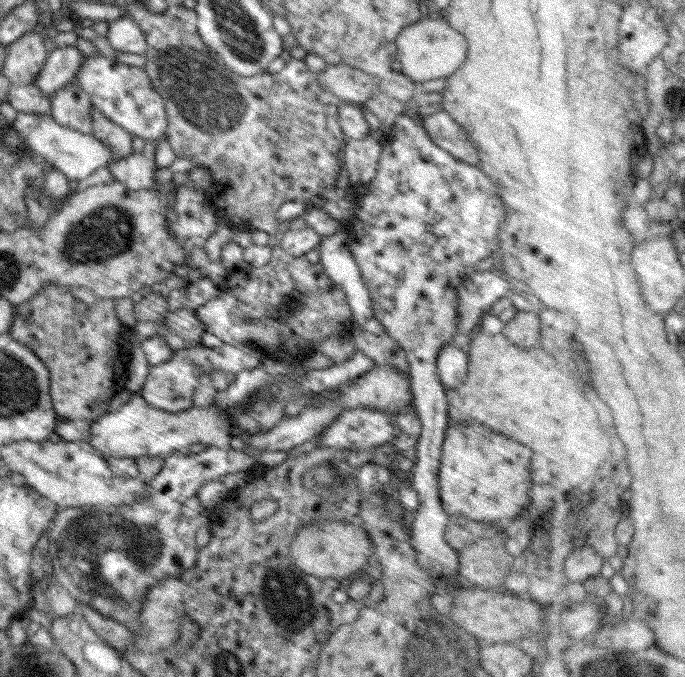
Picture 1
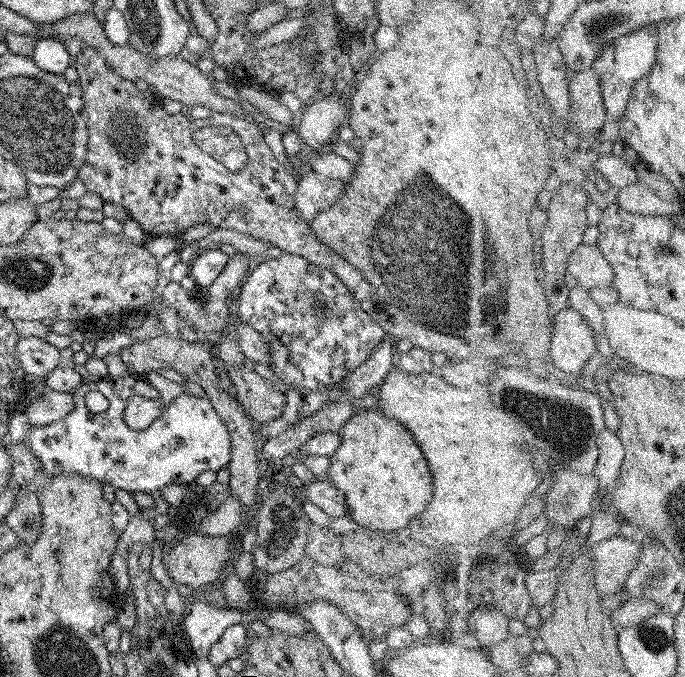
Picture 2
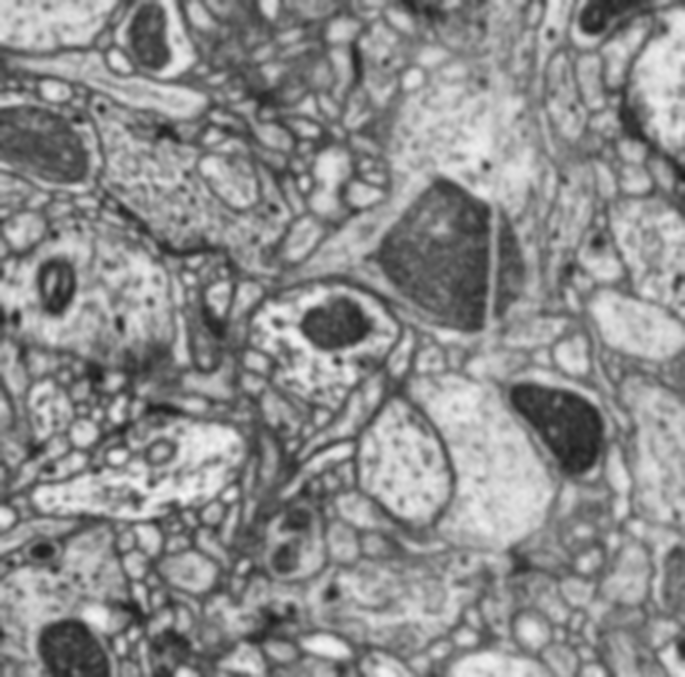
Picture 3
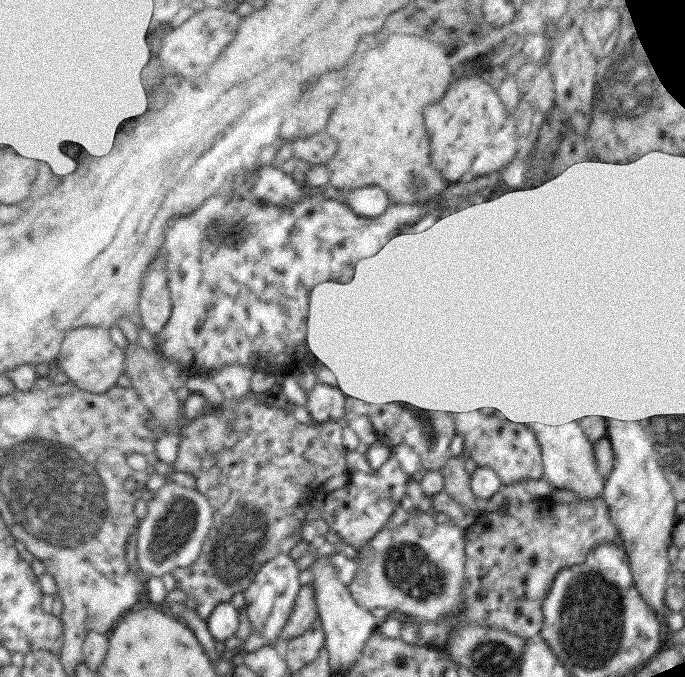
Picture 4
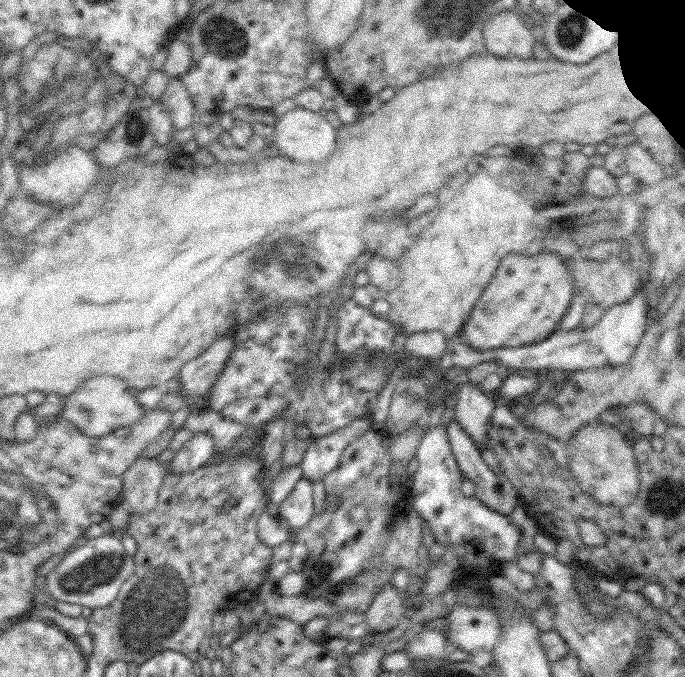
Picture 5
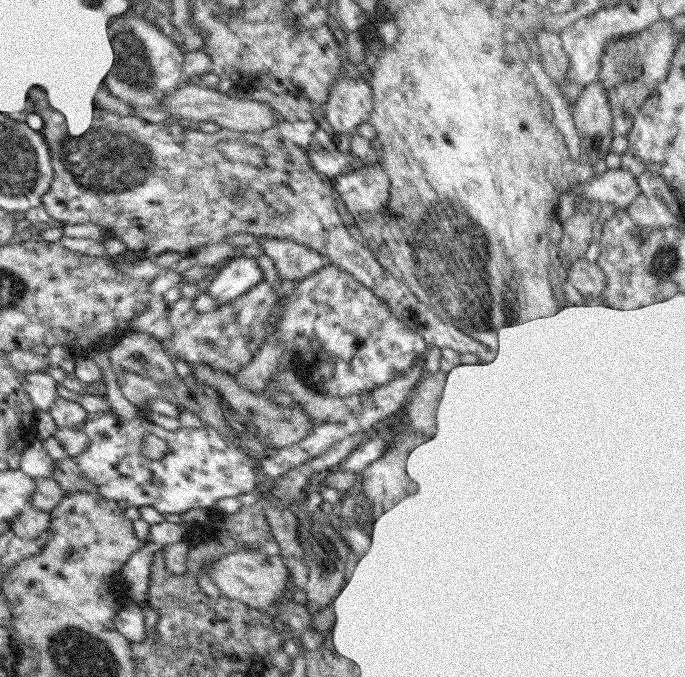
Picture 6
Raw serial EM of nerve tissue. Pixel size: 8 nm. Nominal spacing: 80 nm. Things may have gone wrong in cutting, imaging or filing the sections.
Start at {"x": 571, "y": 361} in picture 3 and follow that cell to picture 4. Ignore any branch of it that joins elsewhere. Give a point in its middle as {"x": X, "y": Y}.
{"x": 188, "y": 48}

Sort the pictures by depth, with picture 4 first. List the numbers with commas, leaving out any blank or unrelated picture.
4, 1, 5, 6, 2, 3

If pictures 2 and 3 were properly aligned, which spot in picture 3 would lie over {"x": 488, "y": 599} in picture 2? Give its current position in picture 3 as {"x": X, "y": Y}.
{"x": 528, "y": 604}

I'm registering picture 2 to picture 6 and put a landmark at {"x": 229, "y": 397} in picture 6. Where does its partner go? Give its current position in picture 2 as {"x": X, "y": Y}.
{"x": 220, "y": 361}

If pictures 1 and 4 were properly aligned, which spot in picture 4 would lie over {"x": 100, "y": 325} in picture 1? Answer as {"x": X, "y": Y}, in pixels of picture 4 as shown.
{"x": 494, "y": 545}

